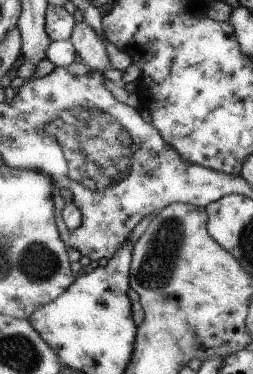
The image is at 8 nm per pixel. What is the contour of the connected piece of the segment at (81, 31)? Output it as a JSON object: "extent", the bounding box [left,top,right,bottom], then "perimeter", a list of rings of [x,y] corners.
{"extent":[68,21,113,73],"perimeter":[[[84,21],[75,24],[68,41],[73,44],[81,61],[95,72],[104,73],[105,70],[113,68],[107,54],[106,42]]]}

